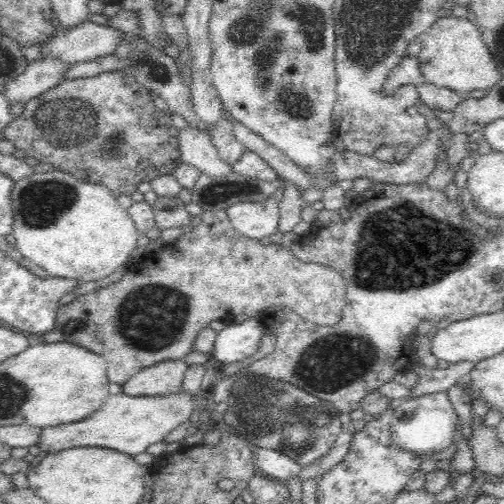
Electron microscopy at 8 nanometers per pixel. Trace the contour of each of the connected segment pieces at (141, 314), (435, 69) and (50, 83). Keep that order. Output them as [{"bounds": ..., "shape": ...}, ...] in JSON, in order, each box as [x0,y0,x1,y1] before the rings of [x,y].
[{"bounds":[44,210,346,385],"shape":[[[208,210],[190,226],[190,232],[182,234],[178,240],[170,244],[170,254],[164,256],[164,254],[156,254],[156,261],[154,263],[144,263],[144,260],[140,263],[130,265],[127,267],[123,277],[115,283],[110,283],[107,287],[102,287],[90,292],[90,294],[84,294],[72,302],[61,305],[59,313],[56,316],[56,322],[51,332],[44,334],[44,340],[48,343],[55,342],[72,342],[76,346],[82,346],[86,350],[92,350],[99,354],[106,363],[108,368],[107,377],[109,382],[114,384],[123,385],[128,382],[129,378],[132,378],[137,372],[149,366],[155,365],[159,362],[168,360],[182,360],[193,350],[193,344],[198,334],[204,329],[209,327],[209,324],[214,321],[223,321],[224,318],[230,318],[230,316],[238,316],[238,314],[244,314],[244,316],[257,317],[258,314],[267,312],[269,308],[275,305],[284,305],[293,311],[296,315],[300,316],[302,320],[308,321],[317,326],[336,326],[342,319],[342,310],[346,306],[346,283],[344,277],[334,271],[332,268],[312,263],[301,262],[294,257],[290,247],[283,248],[281,244],[272,244],[268,241],[253,242],[251,239],[243,238],[233,227],[228,219],[227,212],[224,210]]]},{"bounds":[416,14,502,95],"shape":[[[450,14],[440,17],[427,33],[416,38],[416,42],[421,45],[417,54],[420,72],[426,82],[437,87],[444,87],[460,95],[469,95],[472,90],[491,89],[502,78],[480,29],[472,19]]]},{"bounds":[5,58,71,104],"shape":[[[43,58],[29,63],[22,74],[7,82],[5,98],[10,104],[17,104],[40,96],[44,91],[50,87],[54,88],[64,80],[62,76],[71,65],[57,58]]]}]

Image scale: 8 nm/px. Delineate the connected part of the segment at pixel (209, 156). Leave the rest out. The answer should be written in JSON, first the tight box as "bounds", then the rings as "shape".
{"bounds":[178,123,232,177],"shape":[[[184,123],[178,132],[178,146],[182,164],[190,164],[208,177],[228,175],[232,166],[220,159],[211,135],[206,130]]]}

